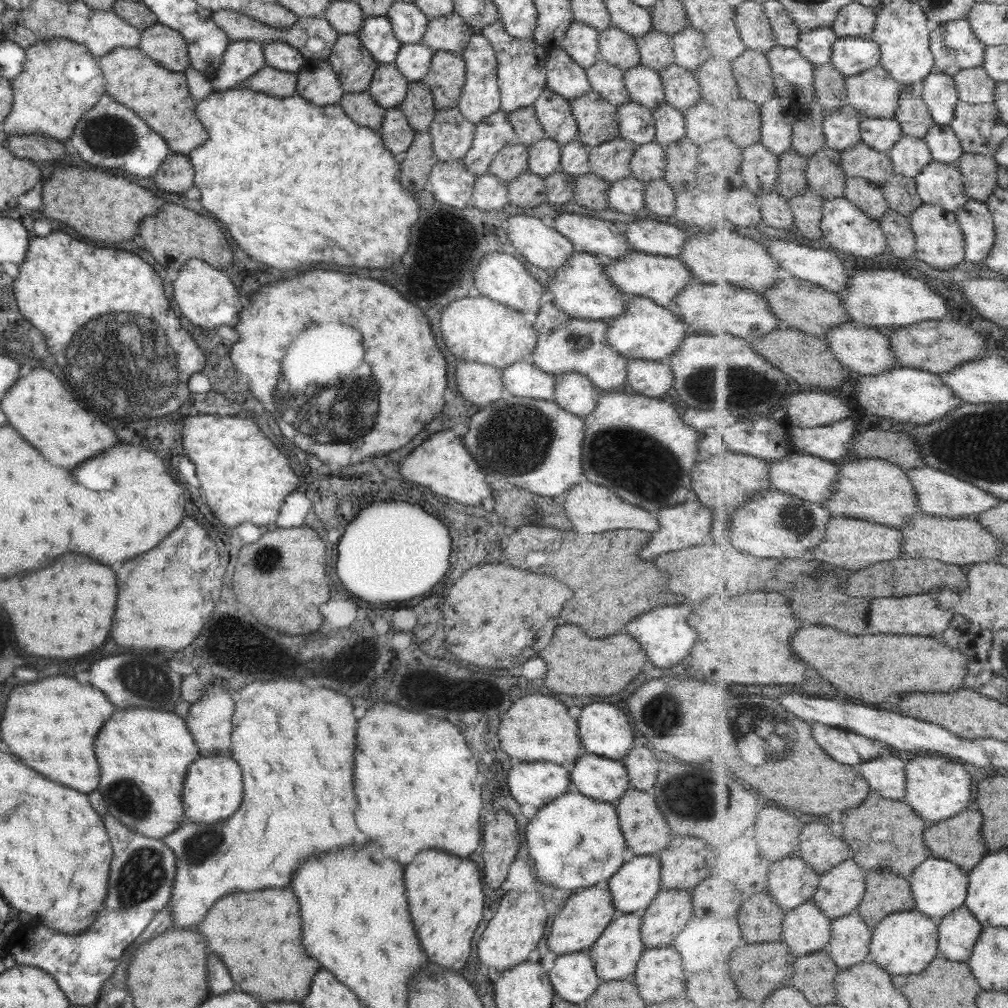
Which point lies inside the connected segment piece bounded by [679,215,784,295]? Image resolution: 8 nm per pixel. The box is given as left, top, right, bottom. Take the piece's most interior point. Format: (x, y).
(725, 257)

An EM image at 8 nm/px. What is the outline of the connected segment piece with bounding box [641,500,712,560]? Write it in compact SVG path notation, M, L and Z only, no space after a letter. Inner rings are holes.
M687 500L685 504L663 508L657 514L657 522L659 530L641 550L643 560L671 550L681 550L699 542L705 544L703 536L710 530L709 522L712 520L708 507L703 508L701 503L697 504L697 500Z

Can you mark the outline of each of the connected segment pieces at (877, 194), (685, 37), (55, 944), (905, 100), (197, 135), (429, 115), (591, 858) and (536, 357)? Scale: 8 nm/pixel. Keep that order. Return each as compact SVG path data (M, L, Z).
M848 177L846 197L875 219L881 220L891 209L881 186L861 177Z
M691 26L671 36L670 45L674 63L691 72L712 57L703 33Z
M108 812L101 820L112 848L112 860L107 876L107 896L95 920L76 935L54 931L41 923L19 928L9 936L11 940L7 940L5 946L15 964L35 967L53 976L70 1006L93 1006L98 1002L101 986L120 963L124 951L153 916L168 904L176 873L175 855L160 839L147 838L128 829Z
M907 93L900 100L895 118L902 124L904 134L921 139L924 139L936 124L926 101L922 97L911 97Z
M138 47L115 48L97 61L104 78L105 94L125 108L131 108L165 141L172 153L187 155L207 140L207 133L196 117L196 103L190 97L183 73L169 72L145 56Z
M421 81L408 82L405 98L397 108L416 132L428 131L437 111L429 88Z
M574 789L536 809L525 826L524 838L527 856L533 860L532 874L539 882L552 886L556 892L557 888L573 892L591 887L597 882L611 878L624 864L621 856L623 856L626 844L619 830L614 804L587 798Z
M552 301L540 305L535 322L536 345L529 362L552 376L567 372L586 376L601 392L615 392L627 376L628 358L615 352L606 339L608 326L602 320L571 318Z

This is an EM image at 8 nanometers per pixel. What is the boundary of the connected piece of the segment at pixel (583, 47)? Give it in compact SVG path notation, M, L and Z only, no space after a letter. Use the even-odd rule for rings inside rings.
M572 21L563 35L560 49L581 68L589 68L600 60L598 32L586 24Z

